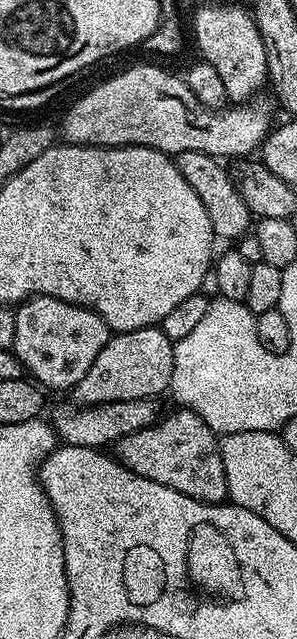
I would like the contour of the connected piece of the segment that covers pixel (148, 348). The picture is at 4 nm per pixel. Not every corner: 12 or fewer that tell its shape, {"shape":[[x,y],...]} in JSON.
{"shape":[[160,326],[114,334],[72,388],[78,404],[168,392]]}

